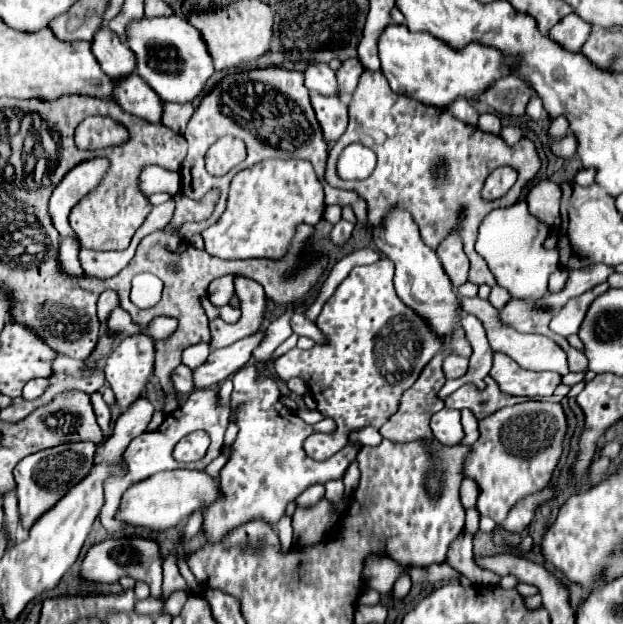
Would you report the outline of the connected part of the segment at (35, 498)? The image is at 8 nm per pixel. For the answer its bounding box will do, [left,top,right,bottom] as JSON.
[16,443,94,529]

